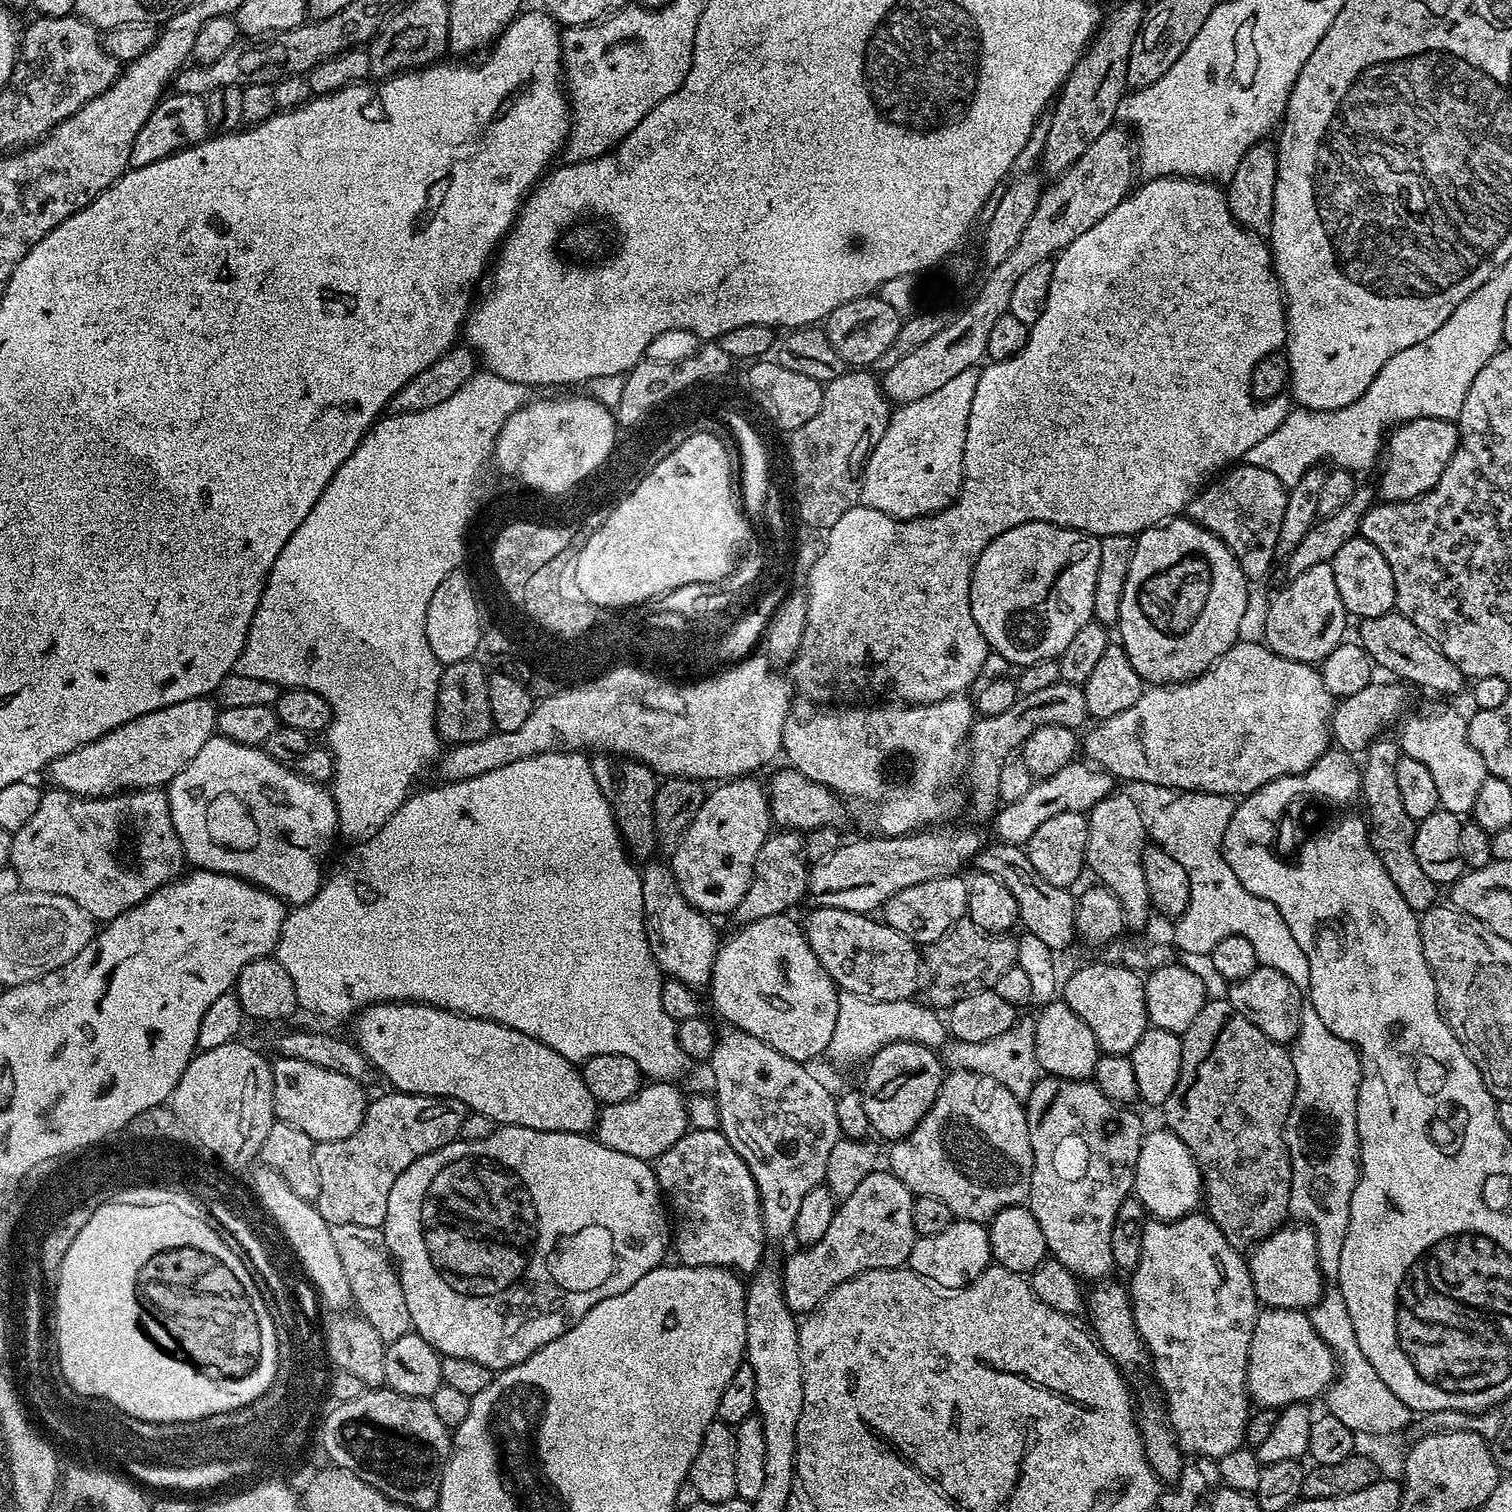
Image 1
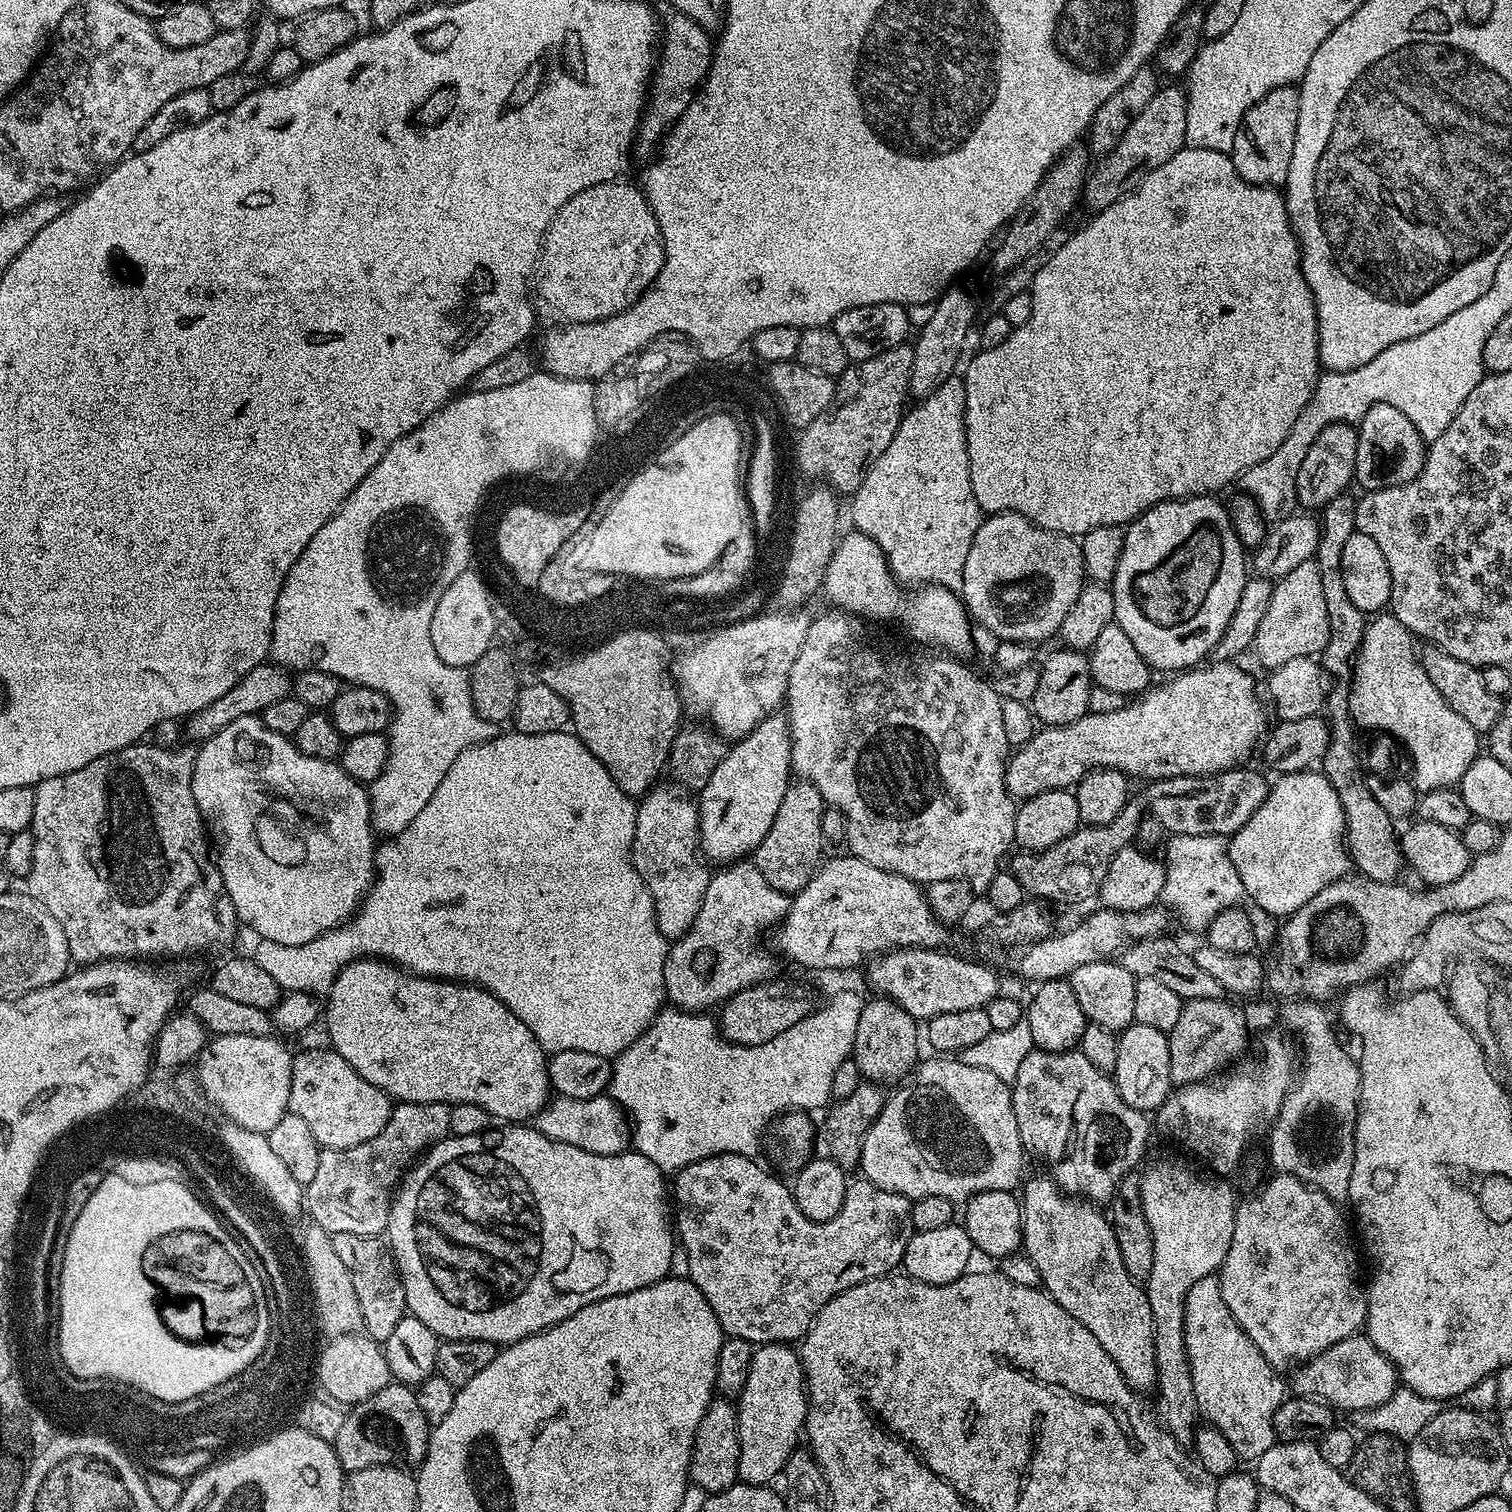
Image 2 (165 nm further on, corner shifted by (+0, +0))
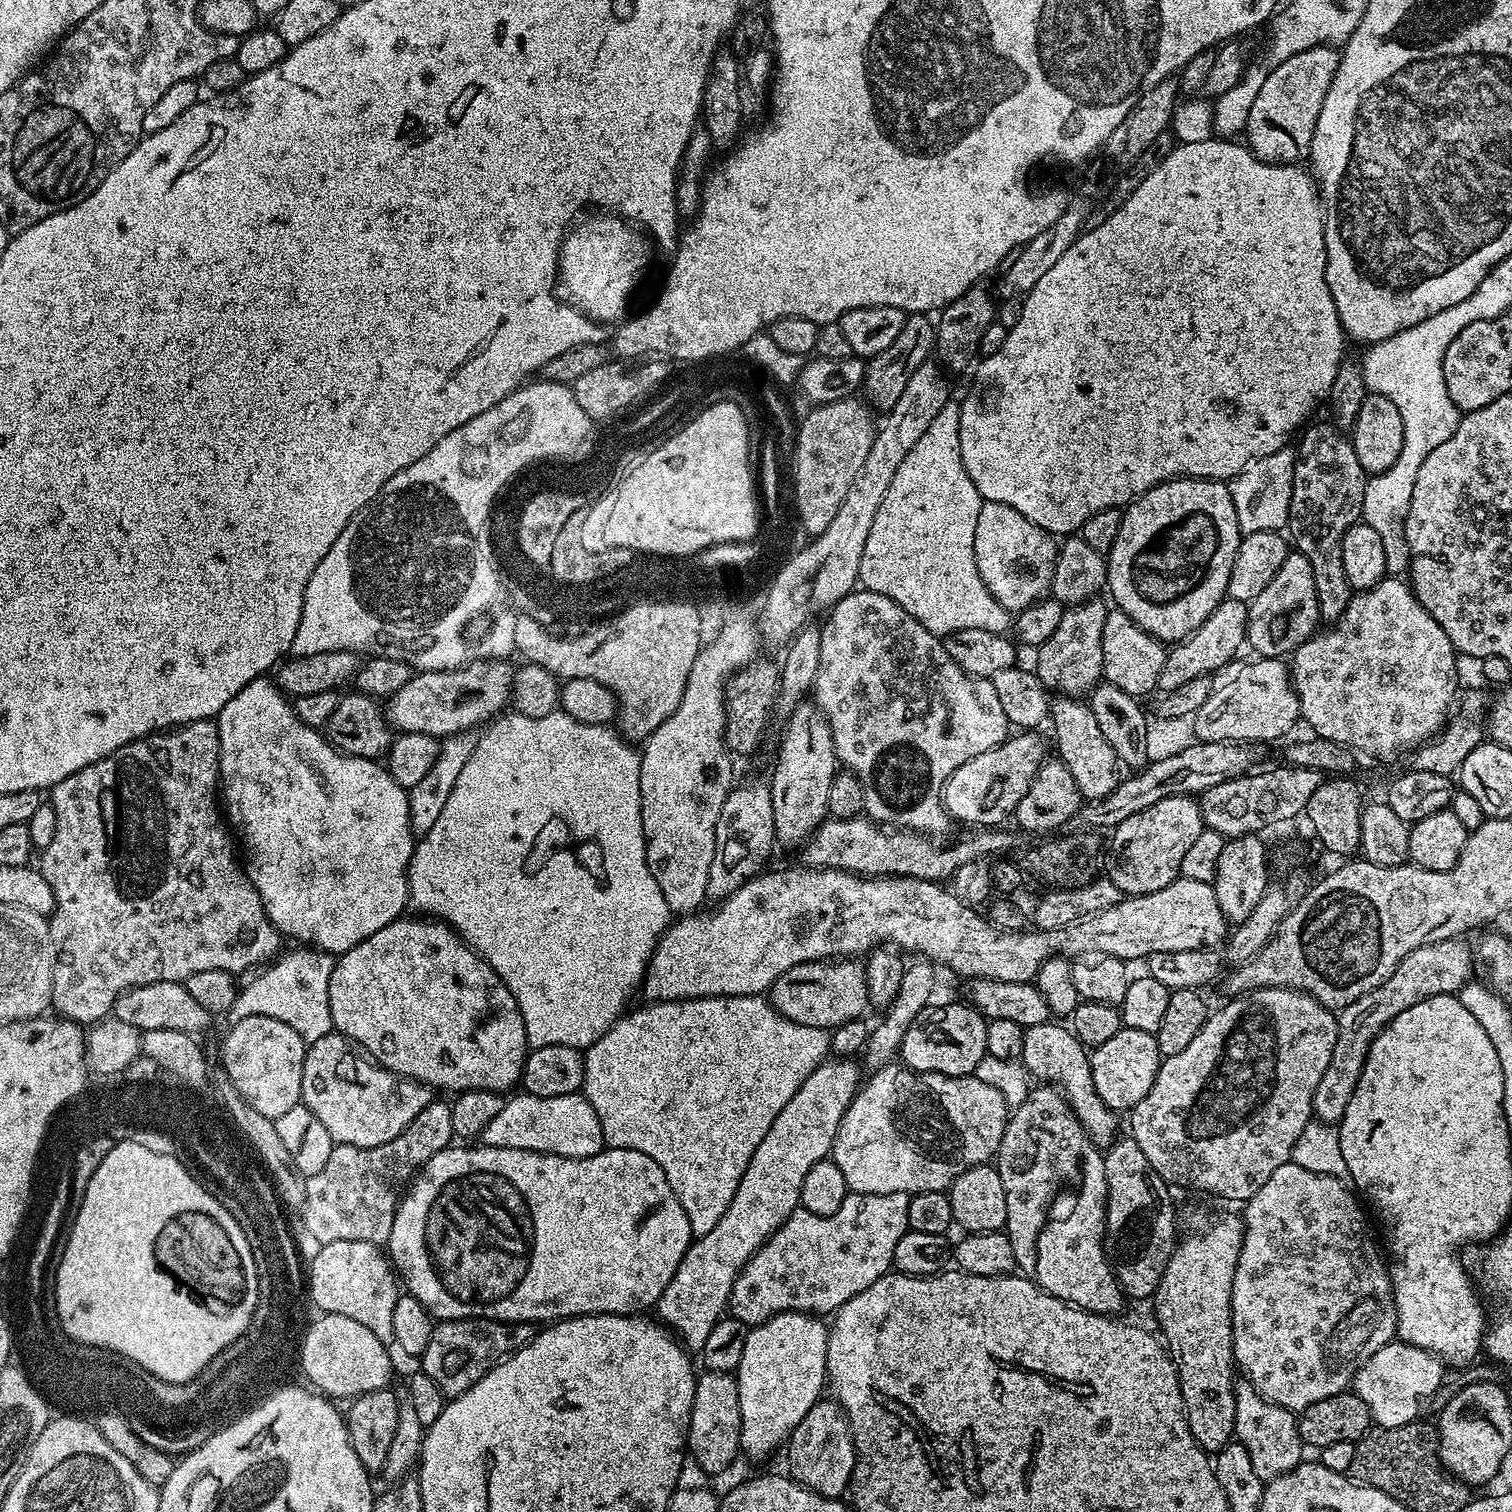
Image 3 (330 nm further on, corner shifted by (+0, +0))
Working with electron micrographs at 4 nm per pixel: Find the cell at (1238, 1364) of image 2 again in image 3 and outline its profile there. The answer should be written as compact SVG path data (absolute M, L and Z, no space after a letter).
M1247 1382L1236 1385L1236 1431L1235 1439L1246 1446L1246 1454L1250 1454L1250 1463L1258 1478L1270 1481L1294 1470L1305 1459L1306 1445L1300 1439L1300 1426L1297 1413L1286 1410L1277 1404L1271 1404L1266 1398L1254 1390Z

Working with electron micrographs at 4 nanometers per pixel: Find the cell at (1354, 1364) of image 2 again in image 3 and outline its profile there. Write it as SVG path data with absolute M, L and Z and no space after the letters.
M1393 1342L1382 1346L1356 1372L1354 1391L1366 1406L1370 1406L1373 1425L1382 1428L1397 1428L1413 1423L1423 1404L1431 1401L1432 1395L1446 1380L1445 1365L1432 1352L1413 1344Z

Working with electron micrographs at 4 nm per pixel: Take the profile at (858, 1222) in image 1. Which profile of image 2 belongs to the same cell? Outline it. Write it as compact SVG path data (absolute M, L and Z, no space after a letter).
M723 1152L710 1158L702 1158L702 1162L694 1162L680 1172L675 1173L676 1188L674 1184L674 1232L678 1237L679 1247L686 1250L690 1258L690 1279L693 1284L702 1290L706 1302L710 1302L710 1310L718 1318L725 1337L737 1336L748 1340L754 1346L761 1344L783 1344L785 1342L799 1342L811 1330L816 1315L826 1306L826 1302L833 1300L838 1294L850 1290L850 1286L858 1286L876 1276L889 1275L893 1270L899 1269L904 1262L906 1246L910 1242L914 1231L912 1226L912 1201L907 1200L902 1194L894 1194L890 1190L882 1190L874 1186L869 1180L863 1178L853 1179L846 1190L846 1198L842 1202L842 1210L834 1214L826 1222L818 1222L806 1218L802 1210L798 1210L798 1202L792 1196L792 1189L787 1183L772 1180L772 1176L751 1156L739 1156Z

